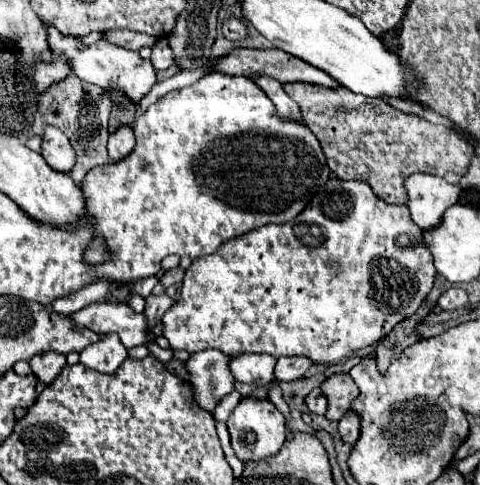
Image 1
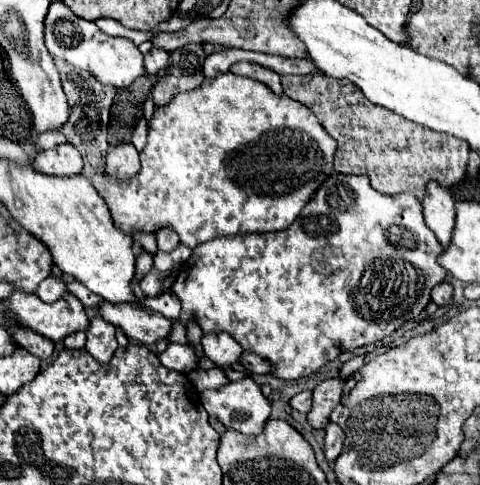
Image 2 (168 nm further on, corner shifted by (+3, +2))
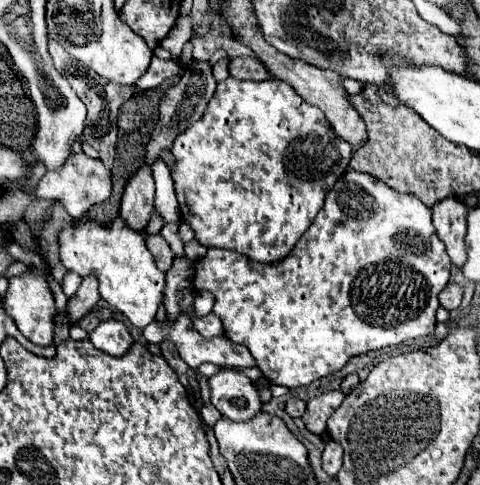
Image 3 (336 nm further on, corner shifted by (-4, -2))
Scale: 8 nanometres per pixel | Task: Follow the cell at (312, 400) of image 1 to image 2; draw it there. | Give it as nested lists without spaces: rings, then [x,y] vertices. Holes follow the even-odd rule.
[[[304,390],[304,392],[296,394],[296,396],[290,400],[290,406],[296,408],[296,410],[300,410],[300,412],[304,412],[304,414],[308,414],[310,408],[312,408],[312,392],[310,392],[310,390]]]

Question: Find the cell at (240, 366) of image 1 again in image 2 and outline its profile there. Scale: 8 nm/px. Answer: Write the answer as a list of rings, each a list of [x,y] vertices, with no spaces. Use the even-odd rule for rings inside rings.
[[[226,332],[216,336],[202,336],[202,348],[206,358],[210,358],[222,370],[240,364],[240,356],[244,354],[244,348],[240,348],[240,344],[236,344],[236,340],[232,340],[232,336]]]

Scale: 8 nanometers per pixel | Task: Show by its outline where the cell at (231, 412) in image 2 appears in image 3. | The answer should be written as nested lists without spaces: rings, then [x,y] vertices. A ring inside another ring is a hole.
[[[221,368],[209,380],[211,404],[229,420],[249,420],[261,410],[261,398],[253,382],[233,370]]]

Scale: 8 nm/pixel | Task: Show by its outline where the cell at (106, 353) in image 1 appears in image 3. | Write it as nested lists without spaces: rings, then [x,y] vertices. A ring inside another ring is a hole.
[[[119,320],[101,322],[93,332],[89,332],[89,340],[95,344],[95,348],[111,356],[123,356],[133,344],[131,332]]]

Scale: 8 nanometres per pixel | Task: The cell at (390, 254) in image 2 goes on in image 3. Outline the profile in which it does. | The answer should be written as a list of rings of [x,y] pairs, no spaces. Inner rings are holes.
[[[355,170],[355,172],[345,172],[335,182],[335,188],[327,194],[327,200],[325,200],[319,216],[313,220],[311,228],[301,236],[299,244],[293,248],[291,256],[287,256],[287,260],[283,260],[283,264],[251,264],[251,260],[247,260],[247,256],[239,256],[237,252],[221,250],[221,248],[209,248],[205,258],[195,262],[193,288],[195,290],[207,288],[209,292],[213,292],[213,296],[215,296],[213,314],[217,314],[221,318],[225,336],[237,344],[247,346],[251,356],[255,358],[257,366],[263,370],[263,374],[273,384],[287,386],[287,388],[299,388],[299,386],[307,386],[313,380],[331,376],[333,372],[341,370],[349,362],[349,358],[353,358],[353,356],[363,356],[367,352],[381,350],[385,346],[395,346],[395,344],[401,344],[405,340],[431,334],[437,326],[437,320],[435,320],[437,308],[441,306],[437,296],[439,296],[441,288],[447,286],[447,282],[449,282],[449,270],[451,270],[451,260],[443,248],[443,242],[437,238],[435,226],[431,222],[431,210],[417,196],[401,194],[401,192],[389,188],[383,180],[379,180],[367,172]]]

